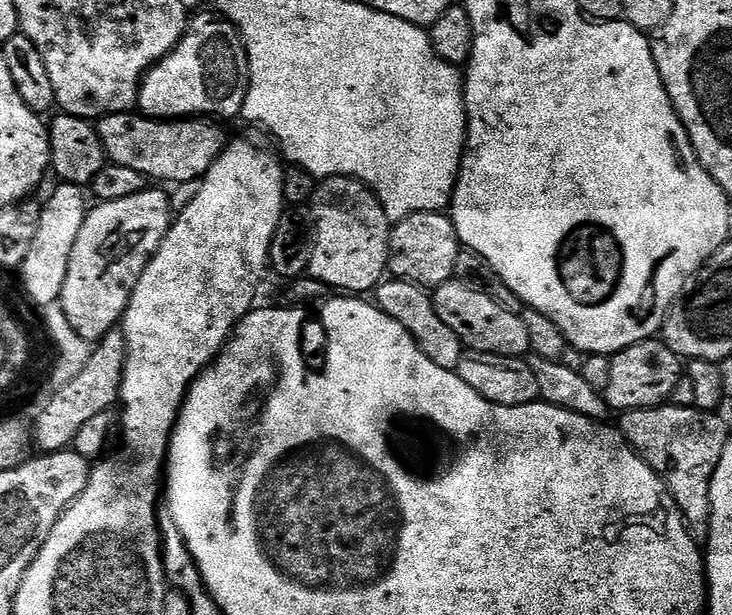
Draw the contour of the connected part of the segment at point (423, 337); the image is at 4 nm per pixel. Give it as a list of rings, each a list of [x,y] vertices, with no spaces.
[[[395,278],[385,279],[374,290],[374,303],[377,308],[381,308],[390,318],[402,322],[406,330],[418,342],[422,354],[434,362],[434,366],[442,366],[442,370],[455,372],[458,362],[462,362],[465,354],[463,342],[438,318],[438,310],[434,310],[434,302],[430,295],[429,289],[421,288],[419,284],[412,284],[408,280],[398,280]]]

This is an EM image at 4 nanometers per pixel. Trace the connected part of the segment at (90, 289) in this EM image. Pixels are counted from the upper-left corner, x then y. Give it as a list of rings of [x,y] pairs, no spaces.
[[[145,190],[138,194],[130,194],[130,198],[121,198],[118,202],[97,203],[87,213],[70,252],[69,270],[65,284],[62,286],[59,304],[70,318],[70,326],[82,334],[89,342],[99,342],[108,332],[113,331],[123,321],[124,311],[132,297],[132,291],[138,286],[146,266],[154,258],[160,244],[166,238],[174,219],[170,211],[170,196],[165,192]]]

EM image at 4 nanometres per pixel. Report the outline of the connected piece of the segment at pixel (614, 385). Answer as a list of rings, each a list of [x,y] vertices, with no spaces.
[[[663,339],[643,340],[611,357],[610,383],[606,385],[604,401],[609,409],[623,414],[639,408],[658,408],[671,401],[674,386],[682,375],[682,360],[664,345]]]

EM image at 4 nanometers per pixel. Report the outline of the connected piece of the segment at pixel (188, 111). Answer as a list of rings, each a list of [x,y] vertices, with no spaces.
[[[215,11],[200,12],[188,21],[188,28],[178,46],[162,57],[140,81],[138,108],[154,120],[183,120],[185,118],[220,118],[237,116],[244,110],[248,93],[248,51],[239,30]]]

